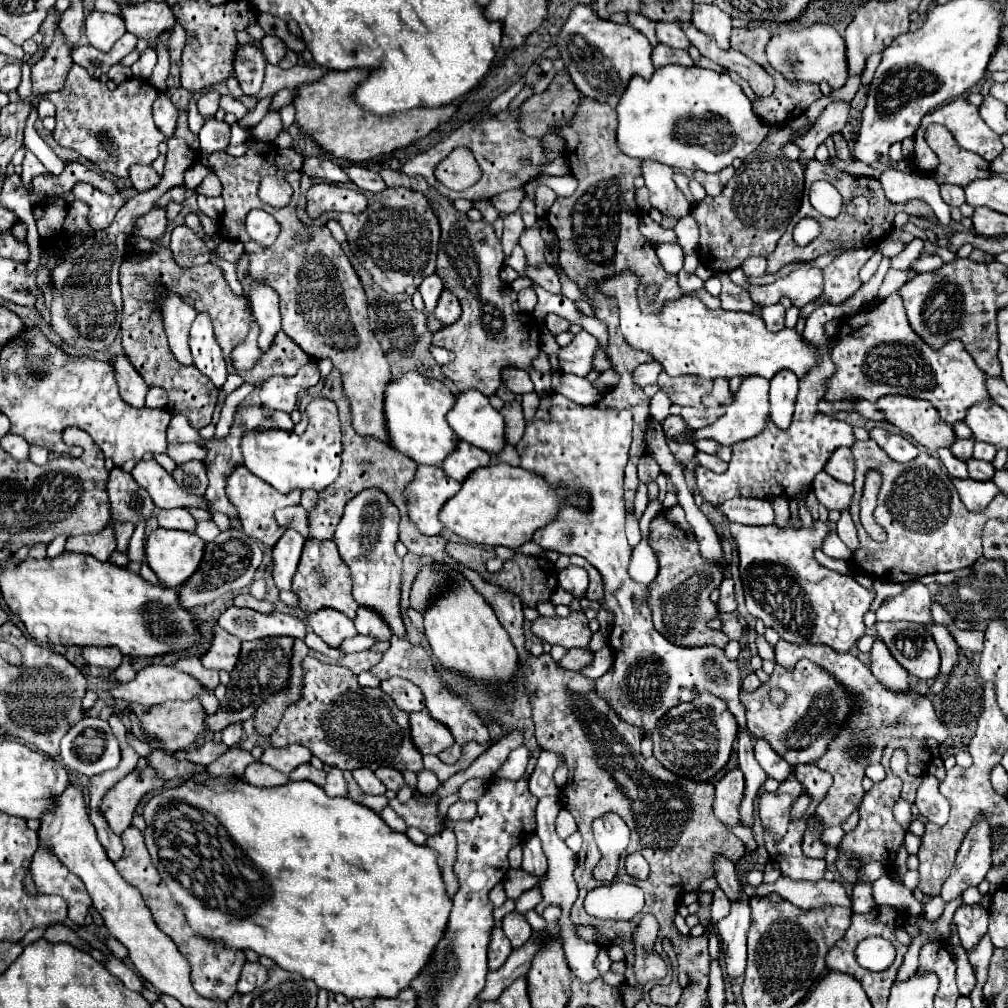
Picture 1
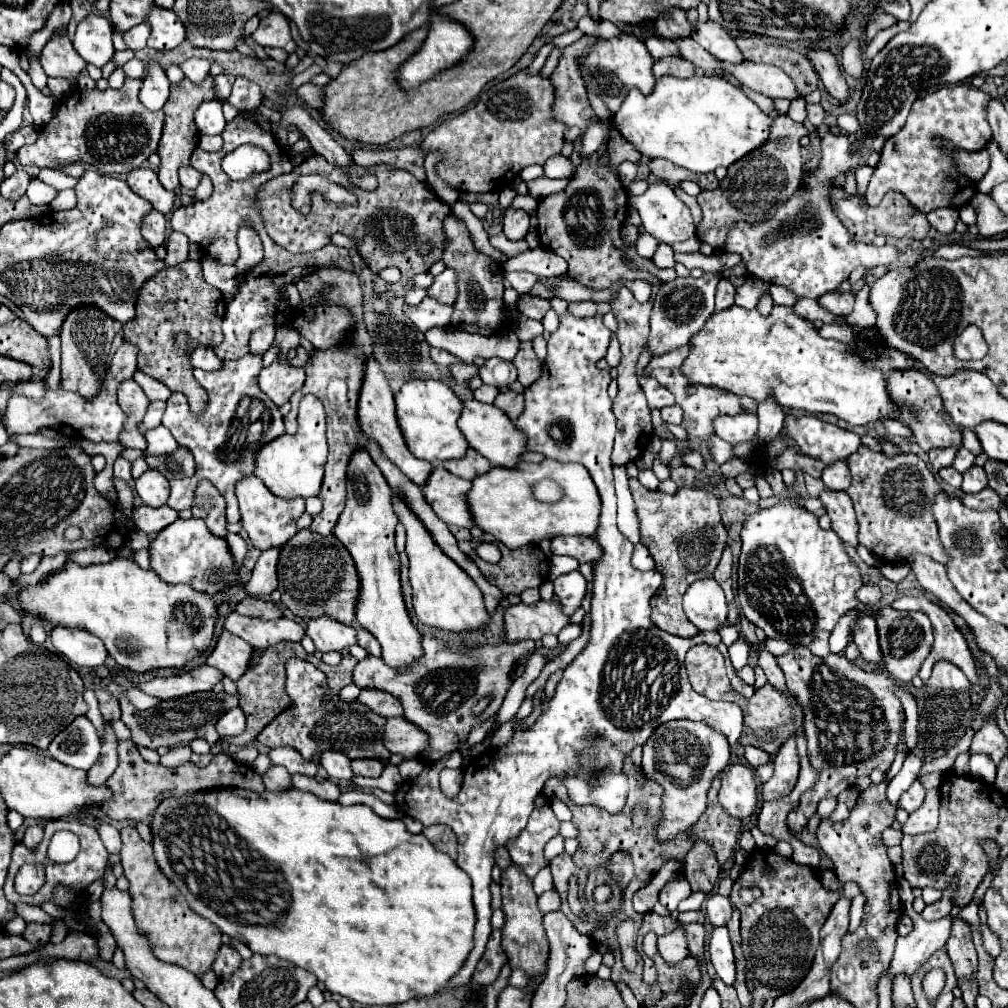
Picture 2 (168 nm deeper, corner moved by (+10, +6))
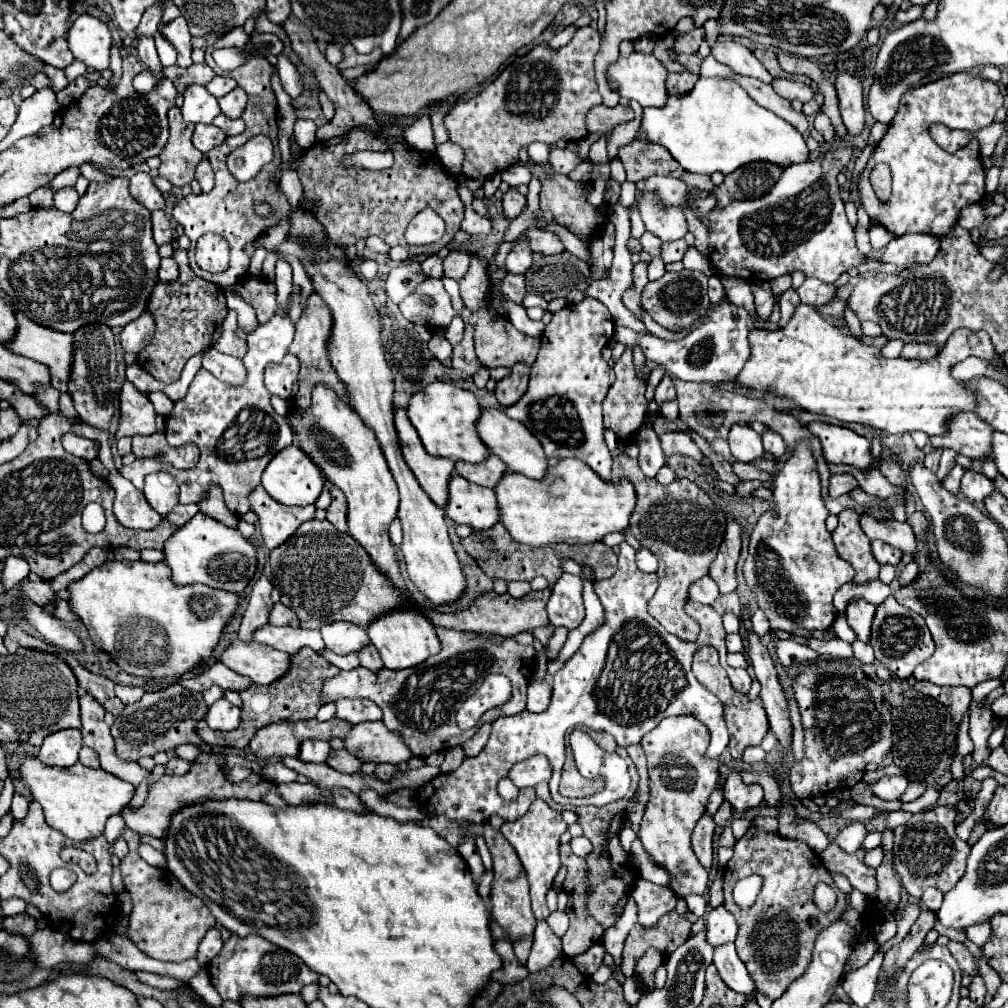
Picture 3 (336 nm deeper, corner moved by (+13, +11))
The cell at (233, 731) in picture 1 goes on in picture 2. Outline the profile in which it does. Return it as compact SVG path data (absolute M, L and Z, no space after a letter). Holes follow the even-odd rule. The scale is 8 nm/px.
M231 708L221 716L221 720L217 722L215 728L221 738L223 736L237 736L245 730L245 714L239 708Z

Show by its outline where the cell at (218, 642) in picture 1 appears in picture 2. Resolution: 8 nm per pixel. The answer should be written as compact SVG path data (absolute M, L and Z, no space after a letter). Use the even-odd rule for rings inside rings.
M223 630L221 638L219 638L219 642L215 646L215 650L207 658L207 664L215 666L227 678L231 678L233 682L237 682L249 670L253 652L255 652L255 648L249 646L245 640L241 640L235 634Z

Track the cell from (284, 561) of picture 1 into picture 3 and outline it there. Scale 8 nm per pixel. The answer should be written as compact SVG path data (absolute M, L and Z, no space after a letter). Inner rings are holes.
M262 573L252 585L248 607L242 615L242 625L240 625L240 631L238 631L238 639L250 641L252 631L268 623L268 613L272 609L270 591L272 591L272 581Z

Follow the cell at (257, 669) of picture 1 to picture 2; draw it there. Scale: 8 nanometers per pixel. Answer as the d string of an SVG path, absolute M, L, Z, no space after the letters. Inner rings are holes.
M221 692L221 694L201 694L201 700L197 698L197 702L189 704L189 694L187 694L187 696L181 696L181 698L161 700L151 710L137 710L125 698L125 694L121 694L119 702L121 702L121 712L123 712L121 720L131 730L131 740L135 742L135 746L145 746L145 748L157 750L159 746L167 746L167 748L181 746L181 744L187 744L195 738L205 738L213 746L215 742L219 742L219 736L217 736L217 730L215 730L217 718L221 718L221 714L225 714L225 710L237 706L239 698L229 696L225 692Z

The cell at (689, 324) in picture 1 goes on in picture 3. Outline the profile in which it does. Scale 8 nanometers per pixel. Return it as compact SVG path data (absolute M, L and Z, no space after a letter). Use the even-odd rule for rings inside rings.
M798 305L786 327L780 329L758 329L750 331L750 357L744 369L734 379L736 385L746 389L756 389L762 393L772 393L776 397L788 399L794 405L810 411L820 413L826 417L834 417L844 423L864 423L888 433L904 433L912 429L926 431L928 435L944 433L946 421L958 411L972 411L976 401L974 395L962 387L960 381L950 377L952 365L964 361L966 357L974 355L980 359L996 359L994 345L984 331L970 331L958 329L950 335L942 353L930 361L906 361L906 359L884 359L878 347L870 347L860 343L856 337L844 333L828 319L822 319L820 313L808 305Z

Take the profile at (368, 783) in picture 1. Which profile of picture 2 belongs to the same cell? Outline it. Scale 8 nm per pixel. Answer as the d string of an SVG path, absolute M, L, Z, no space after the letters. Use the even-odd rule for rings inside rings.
M325 750L319 756L319 764L325 768L325 772L335 778L335 780L345 780L351 782L353 772L349 770L349 758L345 758L345 754L341 754L339 750Z

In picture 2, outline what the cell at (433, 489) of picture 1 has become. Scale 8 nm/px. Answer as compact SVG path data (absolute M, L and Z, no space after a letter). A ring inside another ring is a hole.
M441 464L433 468L429 482L423 486L427 502L433 506L435 514L447 522L461 528L473 528L473 514L469 510L467 492L471 490L469 480L461 480L447 472Z

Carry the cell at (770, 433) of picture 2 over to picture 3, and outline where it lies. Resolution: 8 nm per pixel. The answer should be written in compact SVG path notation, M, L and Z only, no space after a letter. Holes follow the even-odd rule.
M766 427L766 431L762 433L762 443L764 443L764 449L774 455L774 459L778 459L786 451L784 439L776 431L772 431L770 427Z

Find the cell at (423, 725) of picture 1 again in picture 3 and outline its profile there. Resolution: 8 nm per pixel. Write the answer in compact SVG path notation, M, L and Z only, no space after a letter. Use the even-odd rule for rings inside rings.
M382 721L358 723L346 737L346 749L362 761L376 763L406 763L412 753L406 749L406 741L398 733L390 733Z

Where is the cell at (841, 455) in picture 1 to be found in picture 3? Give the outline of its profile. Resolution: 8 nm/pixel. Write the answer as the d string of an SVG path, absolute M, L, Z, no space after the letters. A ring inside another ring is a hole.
M830 475L830 485L828 485L828 491L830 491L830 497L840 497L844 493L848 493L850 489L854 489L858 483L852 475Z

